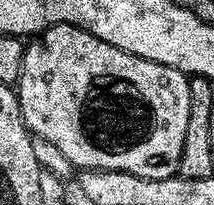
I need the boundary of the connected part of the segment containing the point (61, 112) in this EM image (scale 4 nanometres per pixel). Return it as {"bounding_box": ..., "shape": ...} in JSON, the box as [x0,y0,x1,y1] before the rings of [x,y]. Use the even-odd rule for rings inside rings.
{"bounding_box":[17,24,190,178],"shape":[[[55,24],[26,45],[17,95],[28,129],[53,142],[76,169],[121,170],[137,174],[137,178],[169,178],[179,171],[185,126],[189,126],[190,85],[190,79],[176,68],[129,54],[83,28]]]}

